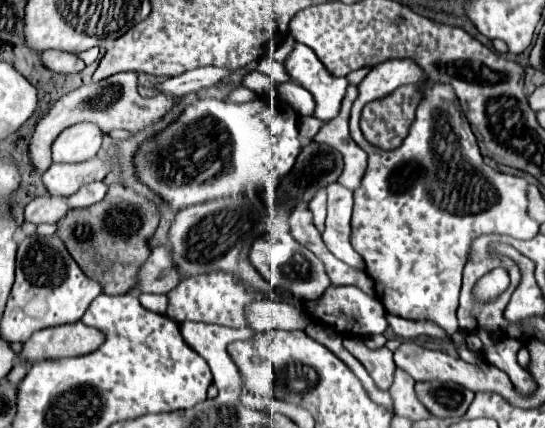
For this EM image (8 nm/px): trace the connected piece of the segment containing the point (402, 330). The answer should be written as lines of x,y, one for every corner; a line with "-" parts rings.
386,312
386,322
388,326
396,332
398,338
416,338
418,334
426,334
426,336
436,336
436,338
444,338
446,332
438,326
434,326
434,322
414,322
414,320
406,320
406,318
398,318
394,314

